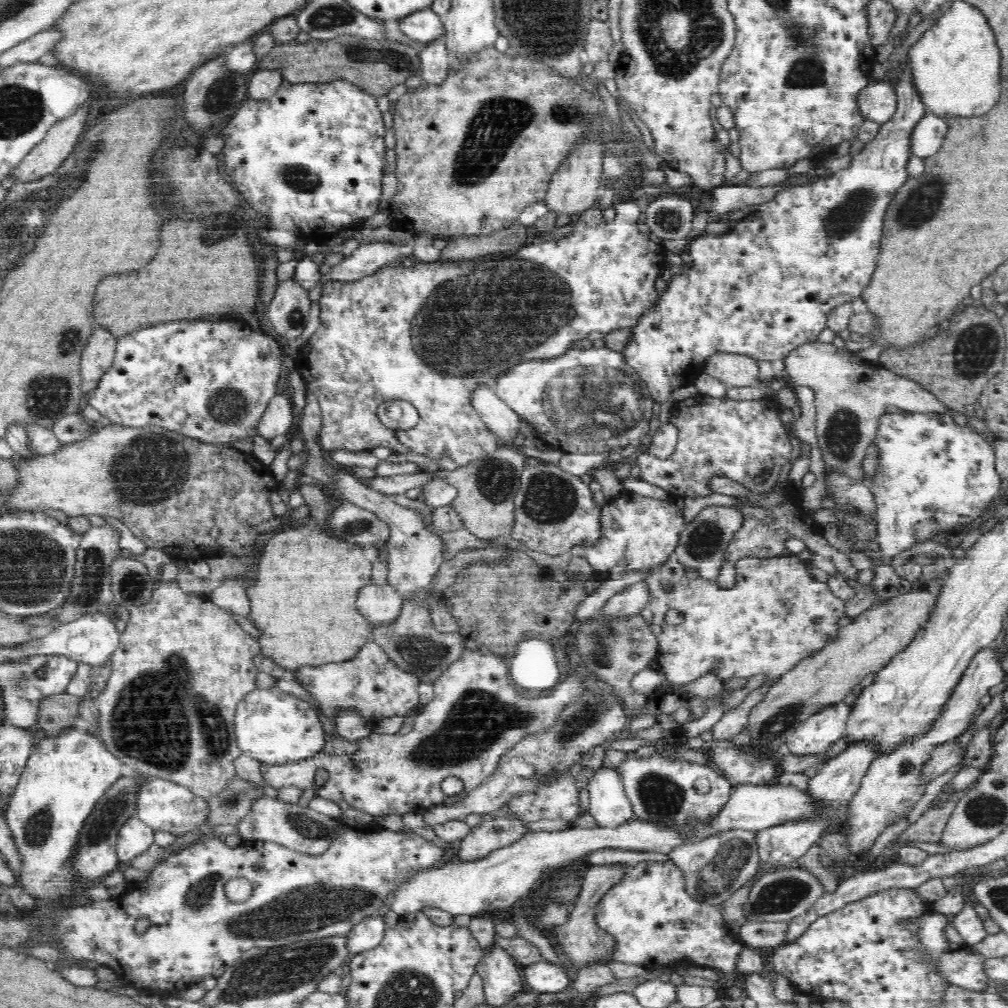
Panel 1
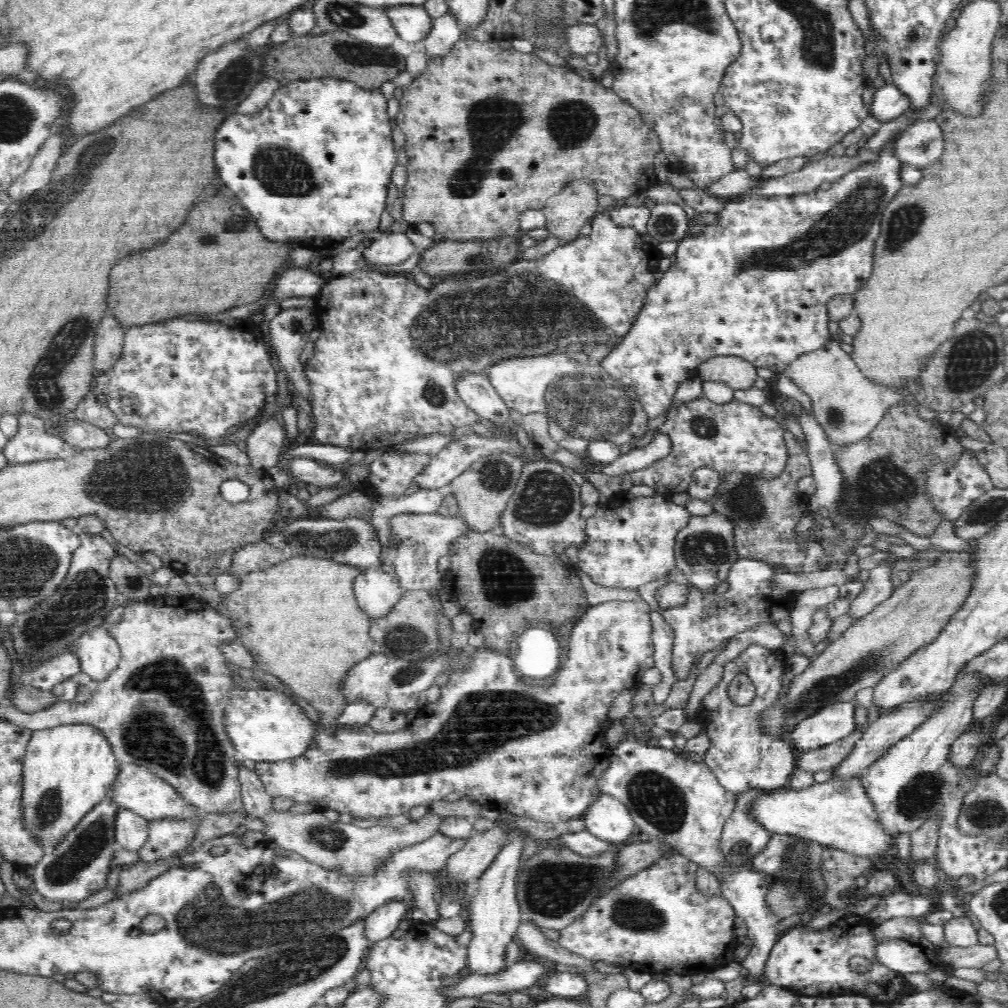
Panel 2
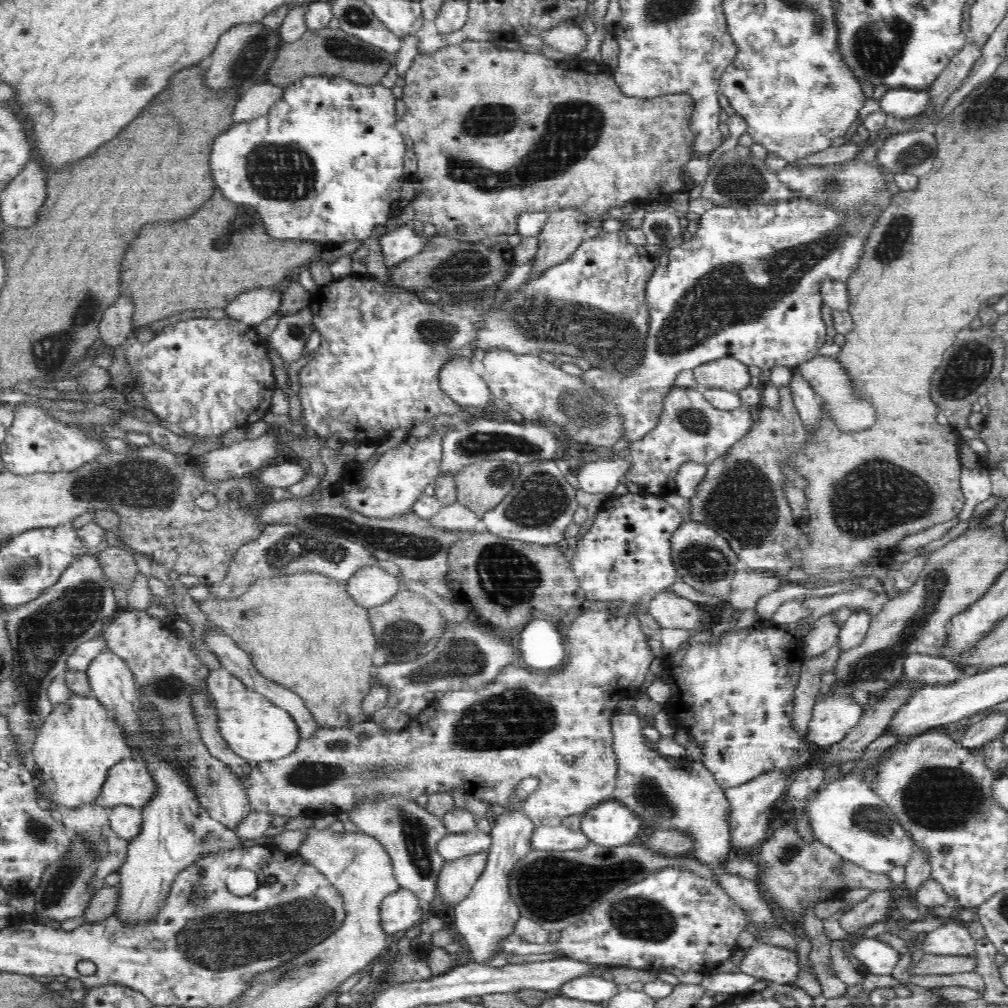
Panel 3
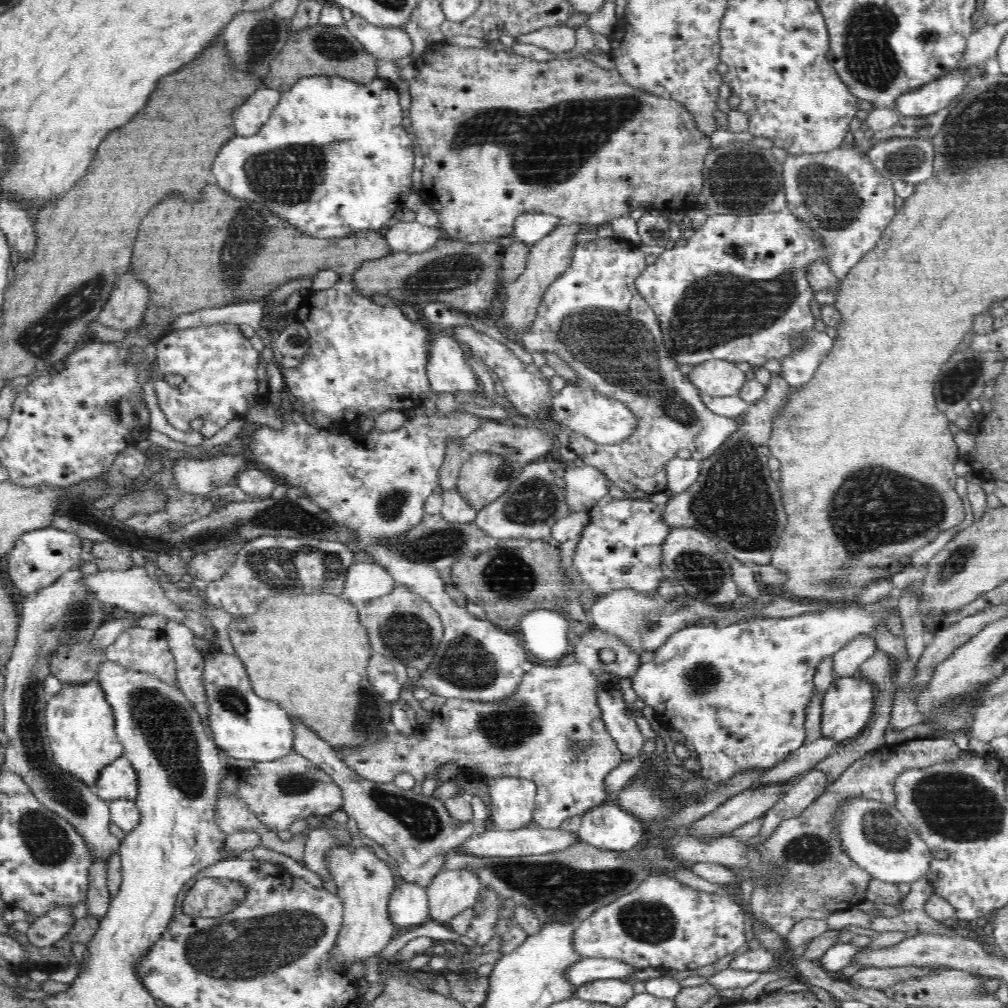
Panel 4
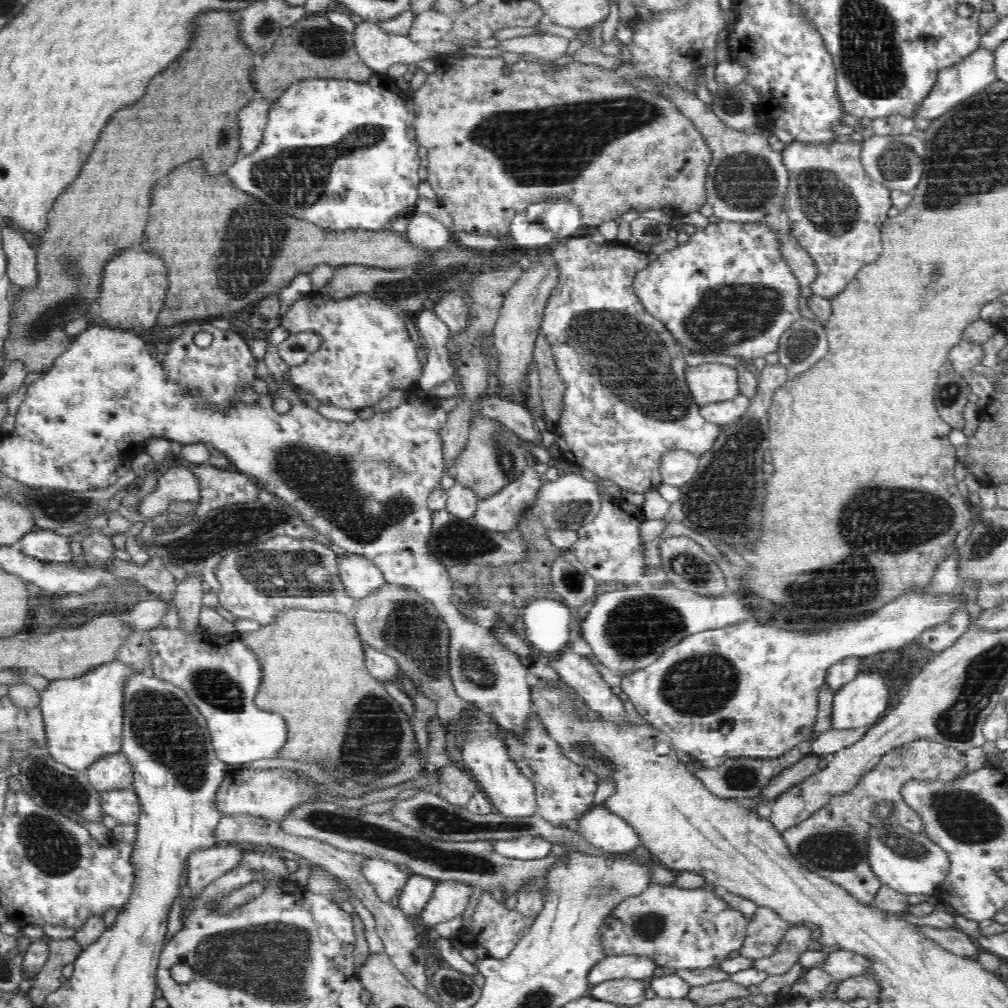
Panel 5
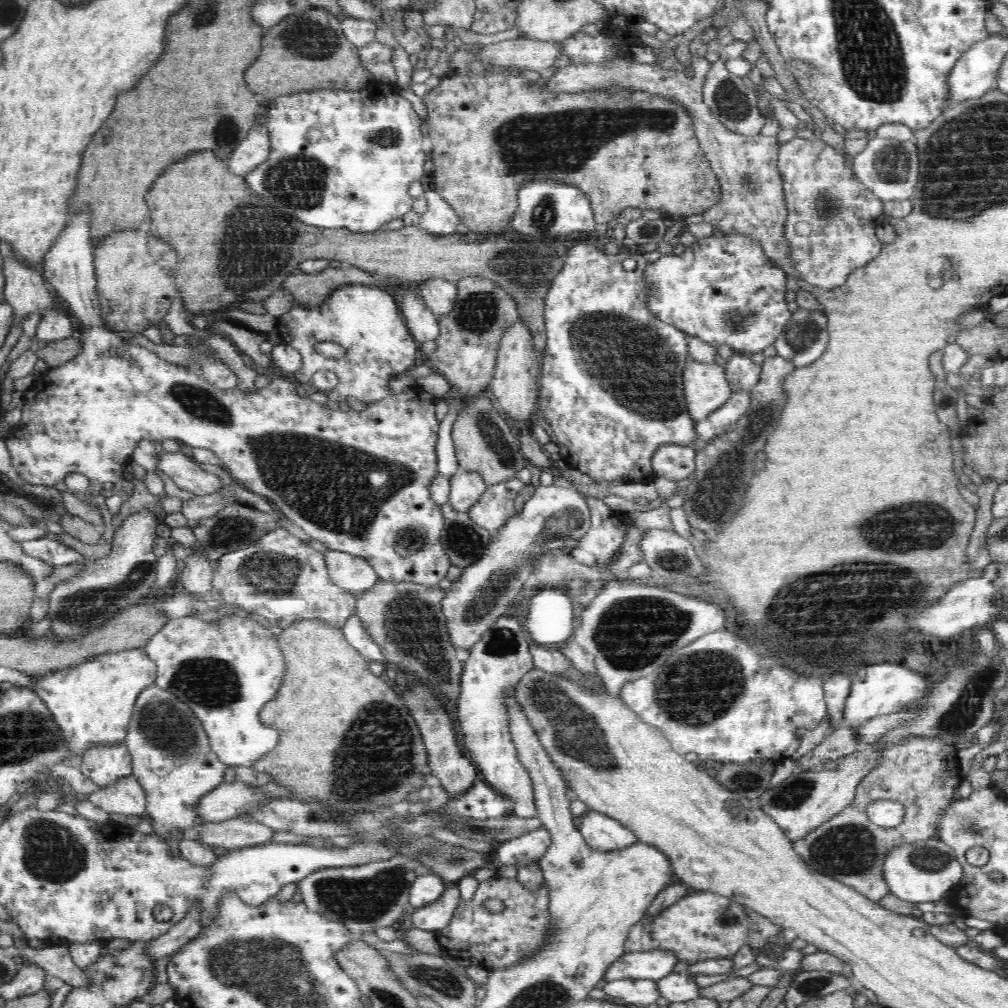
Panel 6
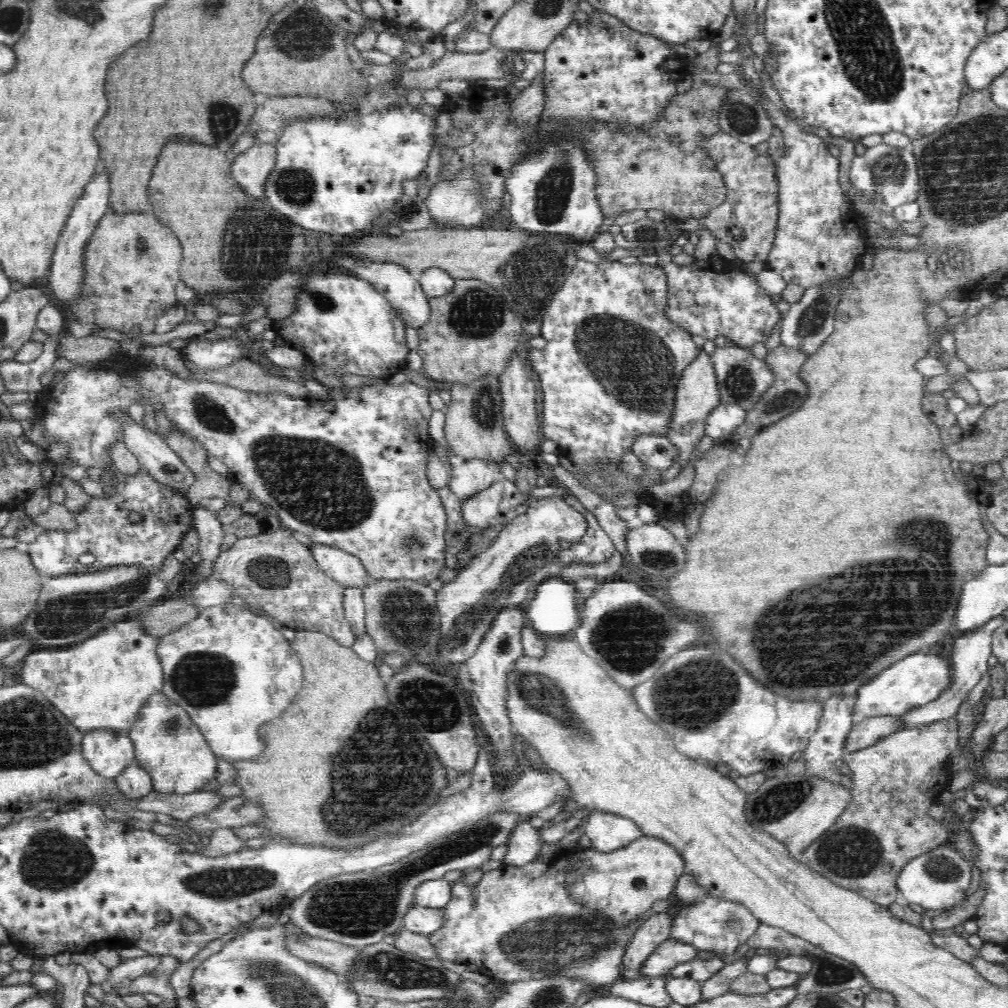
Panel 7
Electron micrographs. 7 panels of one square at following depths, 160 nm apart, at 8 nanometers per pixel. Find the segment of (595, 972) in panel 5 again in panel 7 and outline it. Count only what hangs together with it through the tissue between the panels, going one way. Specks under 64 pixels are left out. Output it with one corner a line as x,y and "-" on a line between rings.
670,938
648,956
648,960
640,968
640,973
646,977
664,977
675,966
694,960
698,952
692,944

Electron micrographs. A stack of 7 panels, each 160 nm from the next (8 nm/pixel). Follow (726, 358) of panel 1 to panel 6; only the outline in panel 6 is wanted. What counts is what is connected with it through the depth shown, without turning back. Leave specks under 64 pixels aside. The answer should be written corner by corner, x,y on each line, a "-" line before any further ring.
687,361
683,371
683,393
690,418
696,423
704,420
732,394
724,366

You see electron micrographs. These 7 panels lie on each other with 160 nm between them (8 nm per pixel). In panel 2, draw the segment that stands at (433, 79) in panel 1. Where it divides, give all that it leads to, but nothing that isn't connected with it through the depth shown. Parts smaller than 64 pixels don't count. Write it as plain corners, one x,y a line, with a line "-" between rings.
448,12
433,20
430,32
424,37
427,61
444,56
463,38
462,25

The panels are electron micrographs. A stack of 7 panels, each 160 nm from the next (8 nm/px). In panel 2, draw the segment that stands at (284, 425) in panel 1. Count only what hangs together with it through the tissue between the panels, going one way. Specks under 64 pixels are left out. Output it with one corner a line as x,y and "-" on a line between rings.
277,414
256,426
241,446
250,465
267,470
271,466
277,466
280,452
285,448
285,438
285,428

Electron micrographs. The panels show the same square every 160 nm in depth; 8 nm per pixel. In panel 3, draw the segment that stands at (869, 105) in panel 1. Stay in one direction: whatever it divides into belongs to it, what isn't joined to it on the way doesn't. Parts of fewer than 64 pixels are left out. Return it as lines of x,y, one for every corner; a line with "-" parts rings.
890,88
880,99
880,110
884,111
890,118
893,117
915,117
920,115
924,108
928,108
930,92
918,92
912,89

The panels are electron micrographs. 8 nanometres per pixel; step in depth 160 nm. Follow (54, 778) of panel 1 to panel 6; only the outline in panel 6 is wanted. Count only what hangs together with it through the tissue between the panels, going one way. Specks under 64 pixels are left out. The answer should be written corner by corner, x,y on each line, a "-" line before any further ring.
133,648
96,655
76,666
50,671
44,676
38,676
32,688
46,703
54,722
58,723
62,735
66,737
70,758
76,758
79,762
81,754
90,747
124,743
136,700
150,684
155,684
156,674
157,668
144,648

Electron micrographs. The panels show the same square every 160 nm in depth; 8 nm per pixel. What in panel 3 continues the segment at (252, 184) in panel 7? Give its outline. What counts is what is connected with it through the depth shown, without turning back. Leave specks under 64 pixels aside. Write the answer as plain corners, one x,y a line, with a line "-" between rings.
260,82
242,95
236,102
231,113
231,119
235,124
254,120
264,116
272,108
272,105
282,99
284,90
279,86
268,82

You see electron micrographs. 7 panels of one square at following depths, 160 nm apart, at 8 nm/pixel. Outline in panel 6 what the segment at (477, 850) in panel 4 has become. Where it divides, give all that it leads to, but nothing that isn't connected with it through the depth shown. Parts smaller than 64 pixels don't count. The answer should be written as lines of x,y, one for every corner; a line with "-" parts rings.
540,826
523,836
504,841
494,854
501,866
517,862
522,862
526,866
544,856
551,843
552,836
548,829

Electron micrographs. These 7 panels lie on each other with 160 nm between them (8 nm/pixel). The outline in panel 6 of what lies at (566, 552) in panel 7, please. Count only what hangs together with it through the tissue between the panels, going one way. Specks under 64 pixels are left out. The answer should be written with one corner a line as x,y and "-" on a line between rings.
586,497
587,507
591,514
591,525
588,532
577,543
570,554
584,565
590,567
605,567
617,554
618,549
626,538
626,529
632,526
631,515
628,512
620,512
611,509
604,501

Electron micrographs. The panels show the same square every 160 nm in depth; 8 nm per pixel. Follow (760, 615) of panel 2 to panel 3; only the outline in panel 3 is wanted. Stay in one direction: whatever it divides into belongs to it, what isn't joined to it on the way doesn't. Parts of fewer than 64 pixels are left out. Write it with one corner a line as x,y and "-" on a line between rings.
669,588
650,600
649,613
658,619
661,628
691,629
701,625
701,604
676,595

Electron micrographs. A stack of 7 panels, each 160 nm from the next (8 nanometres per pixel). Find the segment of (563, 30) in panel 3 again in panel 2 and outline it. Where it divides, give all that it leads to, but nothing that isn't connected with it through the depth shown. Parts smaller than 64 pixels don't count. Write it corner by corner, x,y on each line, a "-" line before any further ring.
578,24
569,26
563,34
566,49
572,55
586,57
588,54
598,53
602,46
600,29
592,24

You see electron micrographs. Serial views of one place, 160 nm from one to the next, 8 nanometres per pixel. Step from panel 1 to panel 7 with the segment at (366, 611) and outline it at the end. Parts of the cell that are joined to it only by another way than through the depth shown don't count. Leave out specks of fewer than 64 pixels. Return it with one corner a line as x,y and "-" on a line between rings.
314,543
309,549
317,565
329,578
344,588
364,588
365,580
370,576
357,556
327,544

